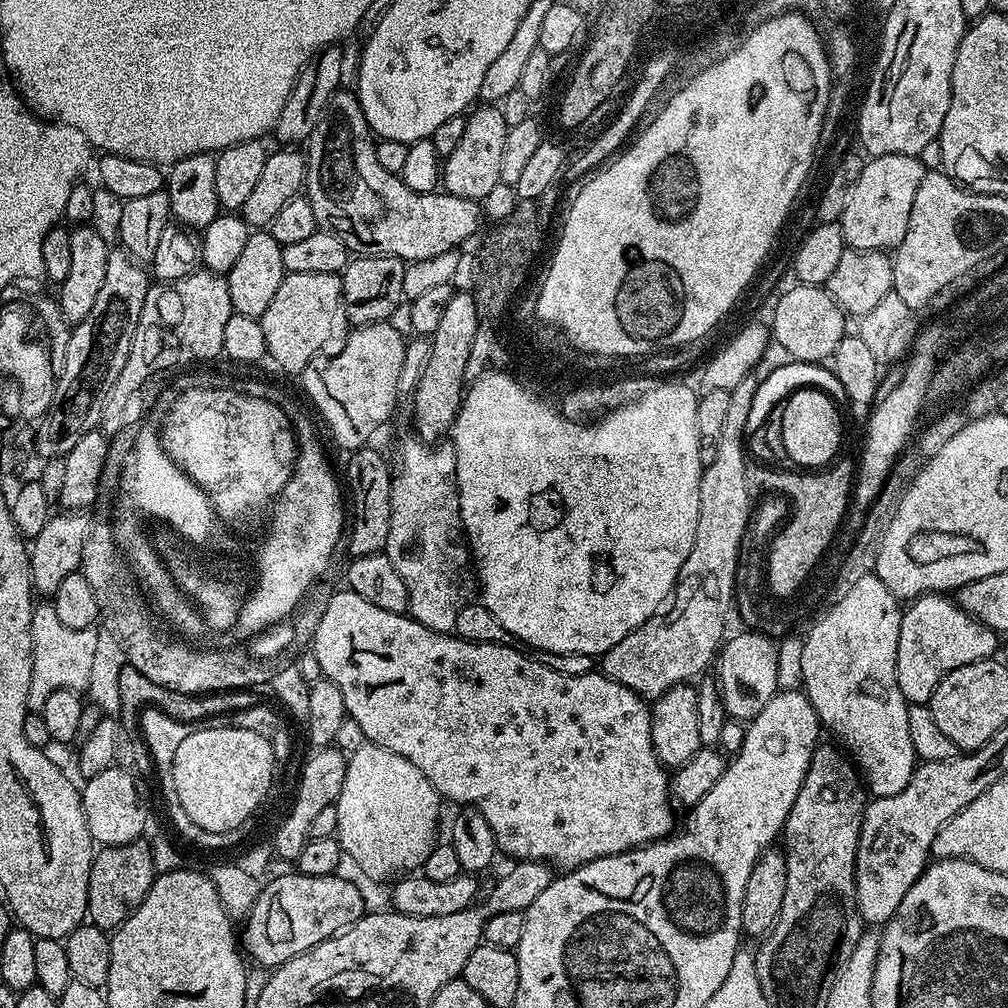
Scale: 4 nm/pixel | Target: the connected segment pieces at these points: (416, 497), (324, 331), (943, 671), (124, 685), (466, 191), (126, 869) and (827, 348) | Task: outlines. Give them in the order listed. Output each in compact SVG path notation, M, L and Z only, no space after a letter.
M412 434L401 442L392 472L390 510L390 534L386 534L383 553L390 558L390 562L394 562L394 570L398 570L402 582L406 582L407 615L430 630L451 633L462 606L469 604L478 588L458 506L456 451L452 443L431 444Z
M289 272L284 277L278 294L274 294L266 314L258 317L262 334L266 334L266 356L284 372L303 373L305 366L325 351L324 343L332 336L336 312L341 311L340 276L326 274L298 274Z
M944 594L916 597L903 609L900 618L896 659L898 690L902 690L909 704L927 704L938 682L942 682L950 670L995 657L996 640L997 633L973 618L955 599Z
M125 663L118 674L118 695L121 699L118 713L121 721L135 721L145 708L157 708L162 714L170 714L170 718L190 720L193 722L208 722L211 716L223 717L229 712L246 710L251 704L257 703L256 692L248 688L237 688L235 691L207 692L204 695L194 693L179 693L178 690L166 690L166 686L158 686L158 682L150 682L142 670L134 670L134 666Z
M496 106L477 107L467 117L461 141L442 164L442 184L449 196L483 202L490 190L501 184L502 150L508 130L501 109Z
M147 843L119 844L113 848L101 847L92 858L87 919L95 928L119 928L120 923L144 901L157 875Z
M798 283L788 294L782 295L770 325L770 336L789 352L793 361L824 362L831 357L834 346L846 334L846 313L827 287Z

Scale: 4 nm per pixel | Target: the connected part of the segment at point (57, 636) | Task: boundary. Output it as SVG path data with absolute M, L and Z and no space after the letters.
M39 601L34 607L31 618L32 666L30 691L27 695L27 708L40 712L46 699L56 690L74 689L82 692L87 689L95 668L97 658L98 632L92 628L73 630L58 618L49 601Z

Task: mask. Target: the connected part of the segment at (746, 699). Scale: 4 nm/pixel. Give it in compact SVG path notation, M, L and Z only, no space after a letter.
M755 630L743 631L733 640L732 637L725 639L714 664L714 679L720 685L720 701L723 702L729 717L733 721L747 722L753 720L762 710L762 706L766 706L766 702L770 702L770 698L778 691L779 654L777 641L773 637Z

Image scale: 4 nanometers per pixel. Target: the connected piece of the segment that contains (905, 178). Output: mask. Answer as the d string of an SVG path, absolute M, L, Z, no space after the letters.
M882 154L871 157L855 179L838 221L845 245L863 252L896 249L902 238L906 238L906 226L910 226L910 206L914 206L914 194L918 194L918 186L922 186L925 171L919 156Z

